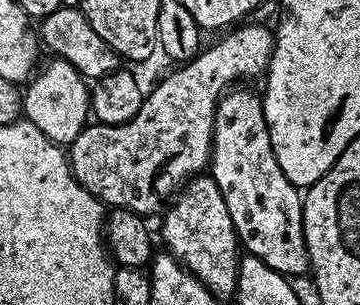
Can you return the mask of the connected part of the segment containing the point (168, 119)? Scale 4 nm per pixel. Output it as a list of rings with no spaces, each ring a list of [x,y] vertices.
[[[256,21],[246,22],[222,35],[225,36],[218,43],[213,43],[210,47],[208,44],[197,52],[194,59],[178,66],[181,67],[178,71],[171,72],[150,95],[148,92],[141,100],[139,113],[135,113],[131,121],[115,125],[90,122],[79,133],[79,137],[75,137],[75,141],[68,144],[69,167],[79,185],[83,185],[83,189],[100,197],[110,208],[150,217],[149,215],[155,214],[157,210],[160,212],[174,198],[175,192],[186,180],[202,174],[208,168],[213,154],[213,122],[217,102],[226,90],[238,81],[249,81],[245,79],[253,79],[256,75],[261,77],[268,72],[275,38],[274,32],[268,26]]]

